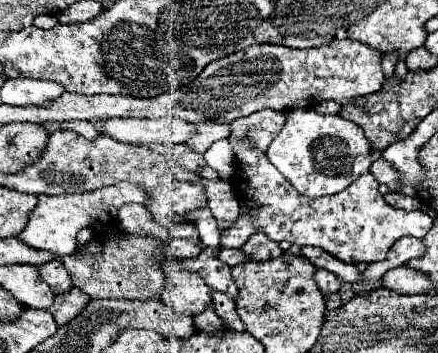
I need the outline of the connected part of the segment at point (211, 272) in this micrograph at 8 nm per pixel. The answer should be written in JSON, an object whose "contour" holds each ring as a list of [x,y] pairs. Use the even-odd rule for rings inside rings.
{"contour":[[[204,248],[200,256],[188,258],[182,264],[190,272],[198,272],[204,278],[206,286],[216,288],[216,290],[226,292],[232,298],[236,298],[238,292],[236,292],[236,282],[234,282],[232,274],[230,274],[230,266],[224,264],[224,262],[220,262],[218,252],[220,252],[220,248]]]}

